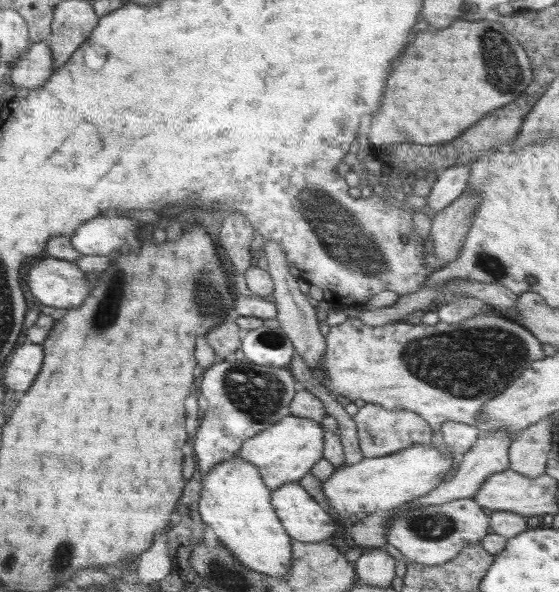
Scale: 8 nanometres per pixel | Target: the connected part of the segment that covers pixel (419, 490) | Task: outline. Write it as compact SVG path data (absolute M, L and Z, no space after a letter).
M416 443L396 453L363 458L356 464L338 467L326 482L322 482L322 489L330 507L340 520L357 520L376 511L396 510L416 498L424 497L448 480L444 476L452 472L452 466L452 454L444 454L432 444L426 447L422 443Z

